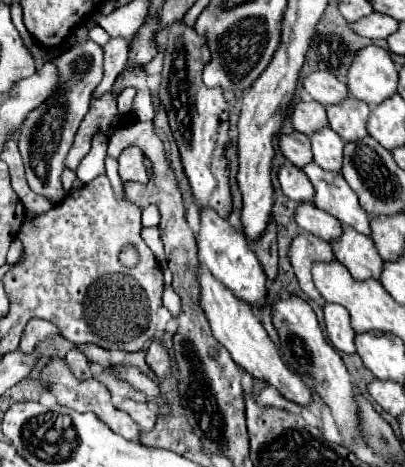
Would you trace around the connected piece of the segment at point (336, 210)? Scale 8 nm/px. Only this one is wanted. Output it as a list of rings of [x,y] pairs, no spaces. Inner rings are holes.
[[[314,162],[308,164],[304,172],[316,188],[314,204],[320,210],[338,218],[344,226],[350,226],[360,234],[370,236],[370,216],[362,210],[354,190],[346,184],[342,174],[330,174]]]

